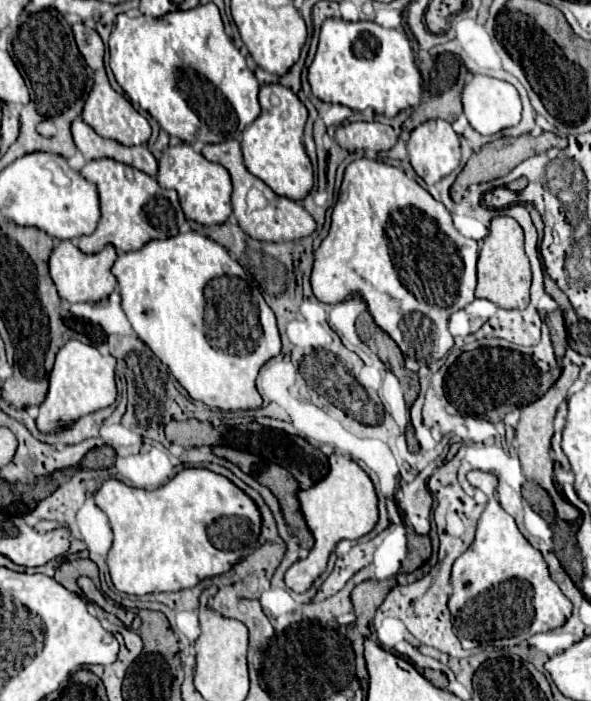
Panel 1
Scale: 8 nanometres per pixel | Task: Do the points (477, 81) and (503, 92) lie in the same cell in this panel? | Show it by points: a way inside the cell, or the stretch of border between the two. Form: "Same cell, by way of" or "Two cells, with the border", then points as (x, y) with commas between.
Same cell, by way of (492, 86)

